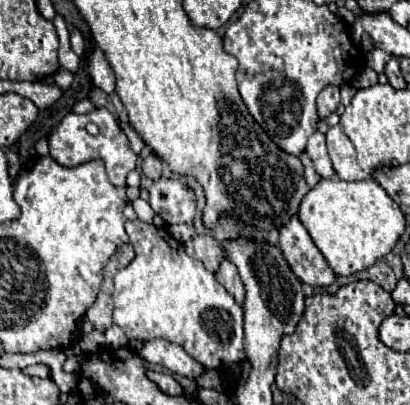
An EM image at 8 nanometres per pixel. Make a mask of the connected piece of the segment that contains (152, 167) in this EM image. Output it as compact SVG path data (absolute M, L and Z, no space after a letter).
M149 155L147 159L143 159L143 175L149 179L159 179L161 171L163 171L163 163L161 159L157 159L155 155Z

